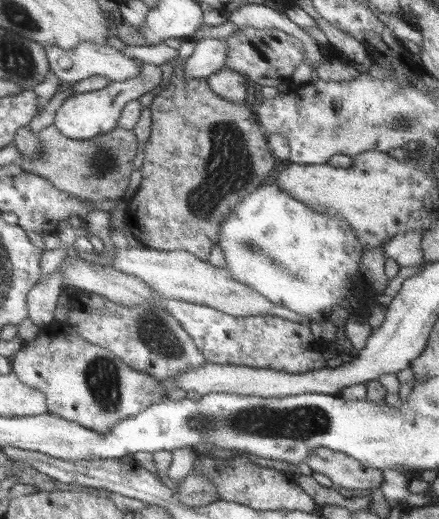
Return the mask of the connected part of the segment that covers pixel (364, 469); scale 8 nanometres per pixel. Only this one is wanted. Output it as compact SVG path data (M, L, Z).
M317 447L309 451L304 462L317 473L327 475L329 479L345 489L362 489L369 492L384 485L384 472L367 463L353 459L349 455L332 451L325 447Z

